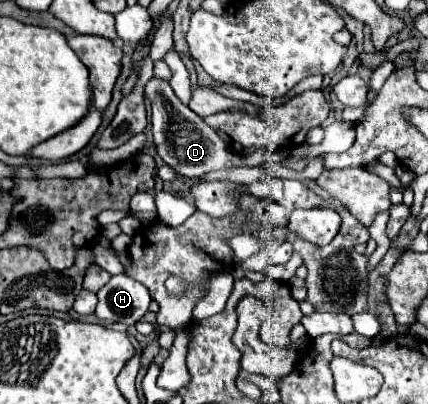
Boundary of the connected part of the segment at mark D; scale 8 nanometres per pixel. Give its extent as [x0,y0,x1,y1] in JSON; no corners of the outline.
[144,77,238,181]

